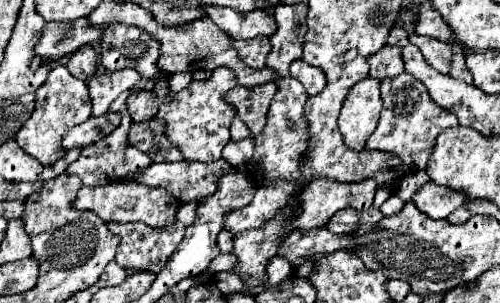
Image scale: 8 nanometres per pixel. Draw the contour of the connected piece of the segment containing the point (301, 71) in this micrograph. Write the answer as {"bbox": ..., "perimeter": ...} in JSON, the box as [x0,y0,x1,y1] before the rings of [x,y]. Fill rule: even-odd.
{"bbox":[291,61,327,95],"perimeter":[[[303,61],[291,63],[291,75],[297,77],[297,79],[303,83],[303,87],[305,87],[305,91],[307,91],[309,95],[321,93],[323,87],[327,85],[327,79],[325,79],[323,71],[317,69],[317,67],[309,67],[309,65],[303,63]]]}

